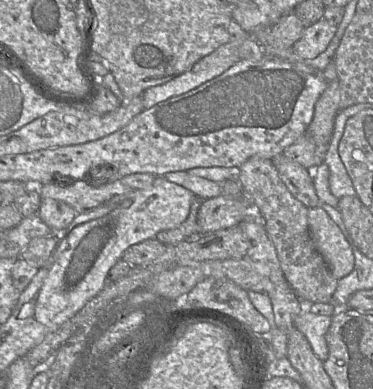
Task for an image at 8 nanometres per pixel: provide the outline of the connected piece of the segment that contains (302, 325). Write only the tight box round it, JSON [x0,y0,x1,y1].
[294,309,332,361]

